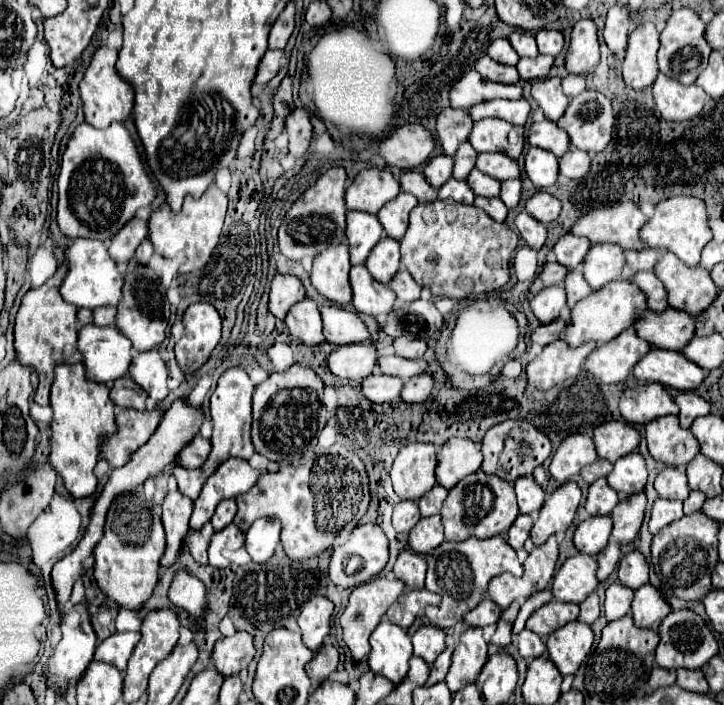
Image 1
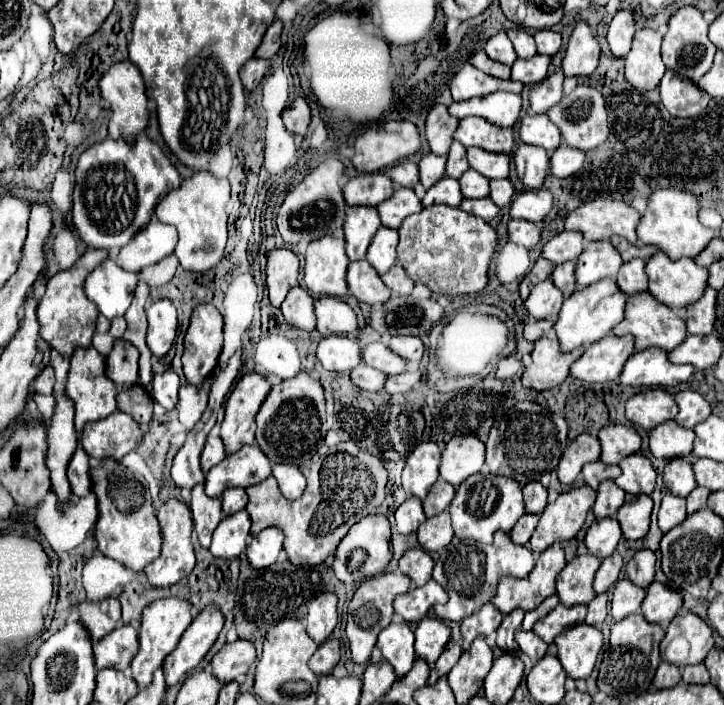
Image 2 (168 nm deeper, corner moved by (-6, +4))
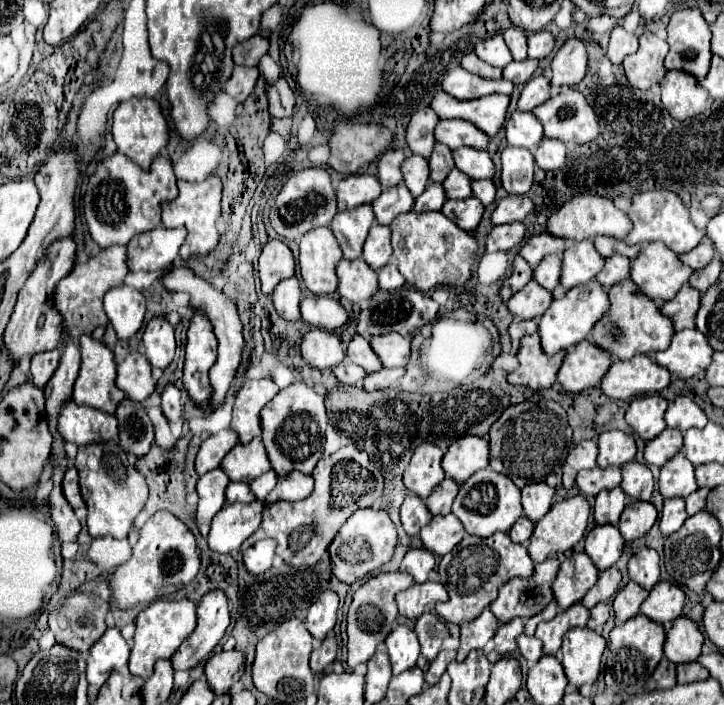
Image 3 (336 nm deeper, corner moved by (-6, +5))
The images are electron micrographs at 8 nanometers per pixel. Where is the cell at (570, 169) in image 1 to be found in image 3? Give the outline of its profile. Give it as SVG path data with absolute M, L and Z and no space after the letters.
M544 138L544 142L540 142L538 150L534 152L534 158L542 170L554 172L566 164L566 146L552 138Z

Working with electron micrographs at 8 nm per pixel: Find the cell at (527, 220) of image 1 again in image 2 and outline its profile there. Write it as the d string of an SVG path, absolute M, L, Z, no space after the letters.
M510 219L508 221L508 241L532 249L540 241L540 227L524 219Z

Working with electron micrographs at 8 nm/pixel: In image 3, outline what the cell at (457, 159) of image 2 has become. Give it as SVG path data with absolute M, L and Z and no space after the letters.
M436 144L432 156L428 158L430 162L430 180L432 182L444 182L444 178L450 174L450 170L454 168L454 158L452 158L452 150L448 146Z

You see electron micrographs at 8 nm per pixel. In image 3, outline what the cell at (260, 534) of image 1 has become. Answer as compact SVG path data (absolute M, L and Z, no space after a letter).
M266 538L256 542L254 546L244 550L244 566L250 574L264 574L272 566L272 558L276 552L276 540Z

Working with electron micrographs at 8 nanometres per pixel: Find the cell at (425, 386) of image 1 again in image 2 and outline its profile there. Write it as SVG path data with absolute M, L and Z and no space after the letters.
M402 371L400 375L388 377L384 391L388 393L406 393L420 381L420 371Z

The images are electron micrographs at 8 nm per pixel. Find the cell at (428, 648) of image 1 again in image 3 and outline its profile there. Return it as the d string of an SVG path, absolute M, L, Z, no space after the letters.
M424 612L418 620L416 620L416 634L420 640L420 648L422 648L422 656L426 660L434 660L442 648L442 642L450 636L450 630L444 622L440 622L438 616Z

